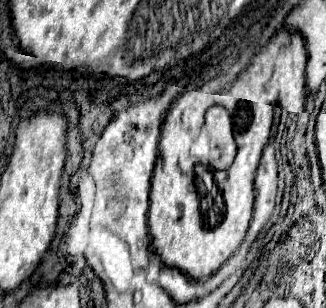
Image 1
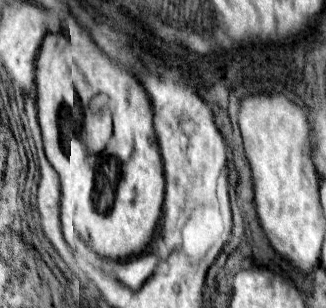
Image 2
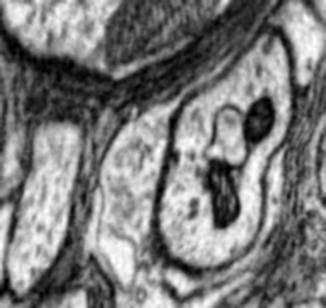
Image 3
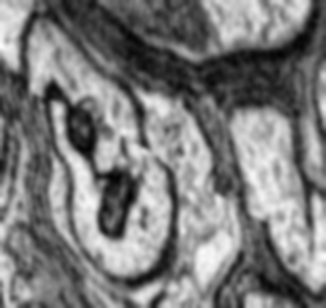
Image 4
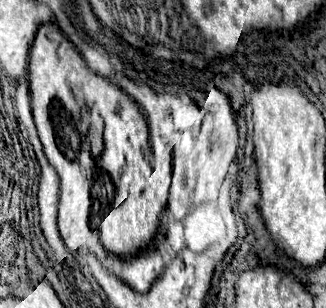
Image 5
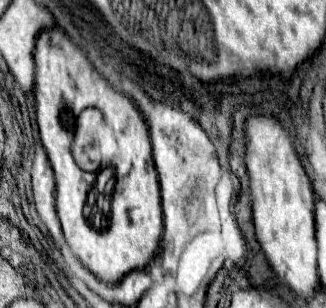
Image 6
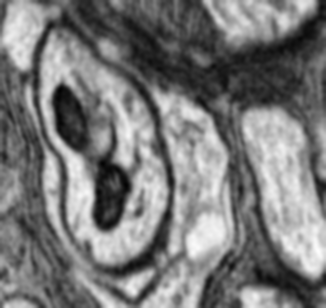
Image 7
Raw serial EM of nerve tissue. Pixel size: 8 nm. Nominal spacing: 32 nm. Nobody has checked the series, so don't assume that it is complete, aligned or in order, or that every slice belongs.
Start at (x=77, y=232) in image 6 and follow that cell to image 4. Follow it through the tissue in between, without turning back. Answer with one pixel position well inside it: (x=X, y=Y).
(x=58, y=72)

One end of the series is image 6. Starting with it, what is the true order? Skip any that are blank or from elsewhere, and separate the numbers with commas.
6, 1, 3, 4, 2, 7, 5

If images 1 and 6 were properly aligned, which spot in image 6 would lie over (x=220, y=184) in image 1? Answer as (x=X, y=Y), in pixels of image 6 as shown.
(x=90, y=186)

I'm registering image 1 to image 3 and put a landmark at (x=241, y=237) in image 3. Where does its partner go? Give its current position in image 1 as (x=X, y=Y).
(x=228, y=240)

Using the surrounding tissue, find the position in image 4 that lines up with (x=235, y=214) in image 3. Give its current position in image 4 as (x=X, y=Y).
(x=100, y=226)

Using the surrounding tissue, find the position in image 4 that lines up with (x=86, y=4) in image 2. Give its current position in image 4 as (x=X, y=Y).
(x=75, y=10)

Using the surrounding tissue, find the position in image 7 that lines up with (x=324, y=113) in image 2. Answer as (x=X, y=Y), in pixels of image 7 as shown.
(x=321, y=124)

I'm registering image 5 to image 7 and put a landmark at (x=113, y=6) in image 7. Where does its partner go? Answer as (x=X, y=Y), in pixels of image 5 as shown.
(x=99, y=20)

